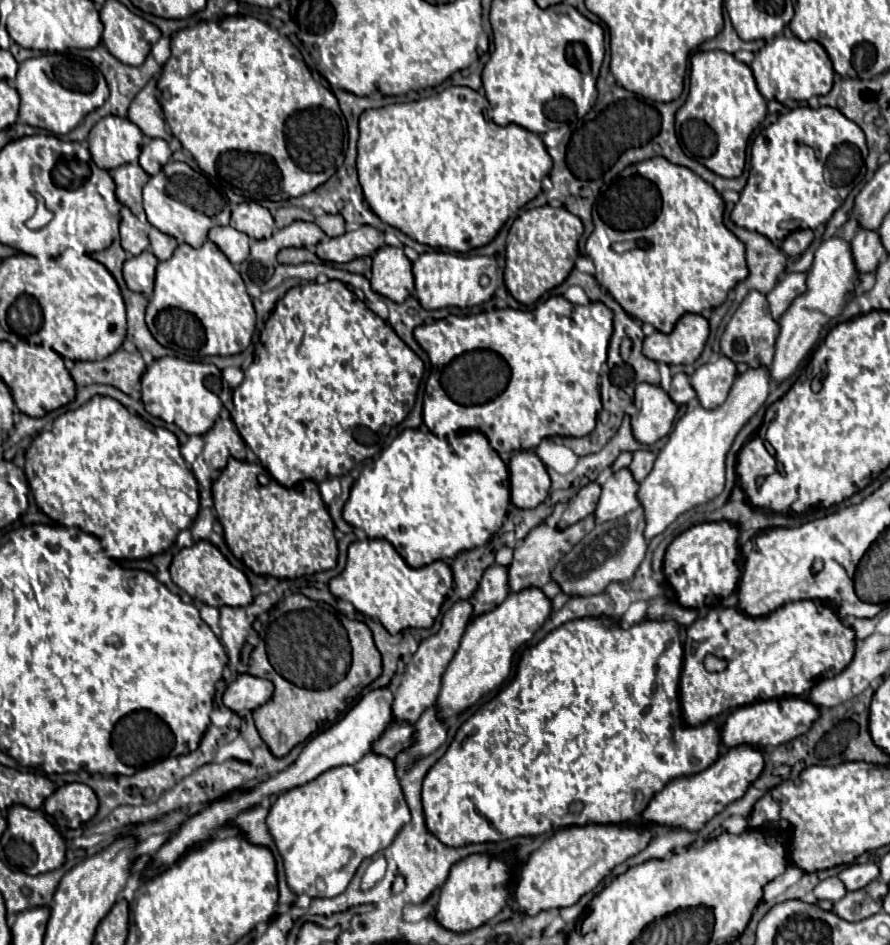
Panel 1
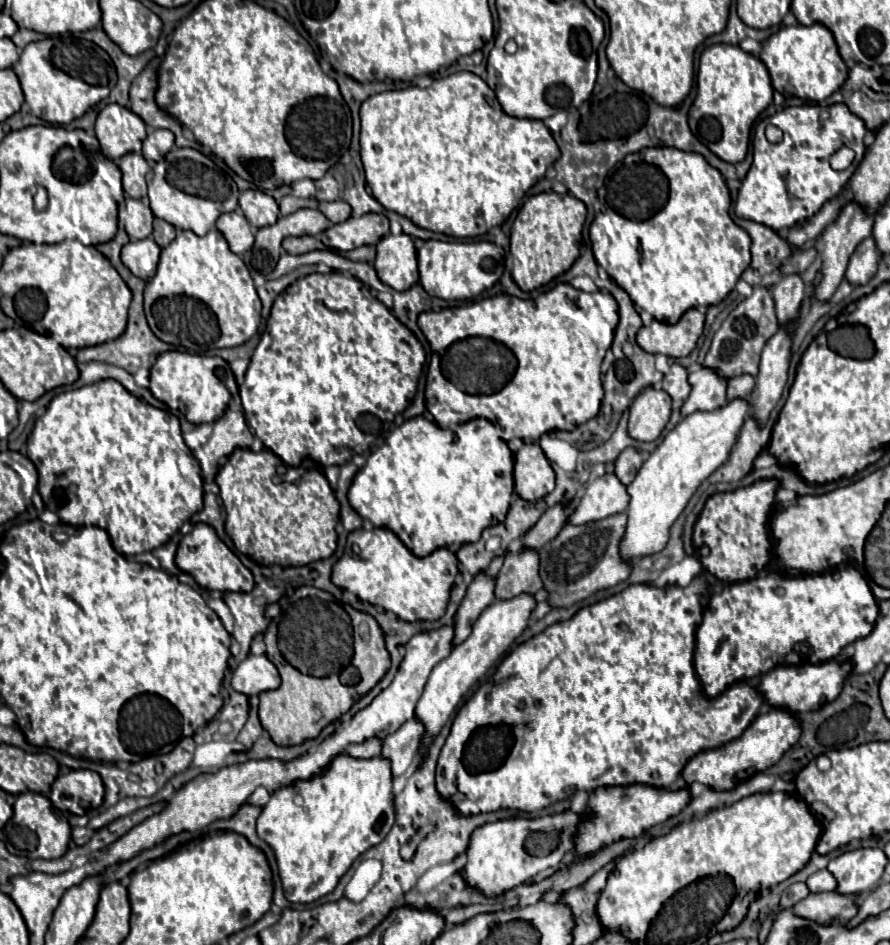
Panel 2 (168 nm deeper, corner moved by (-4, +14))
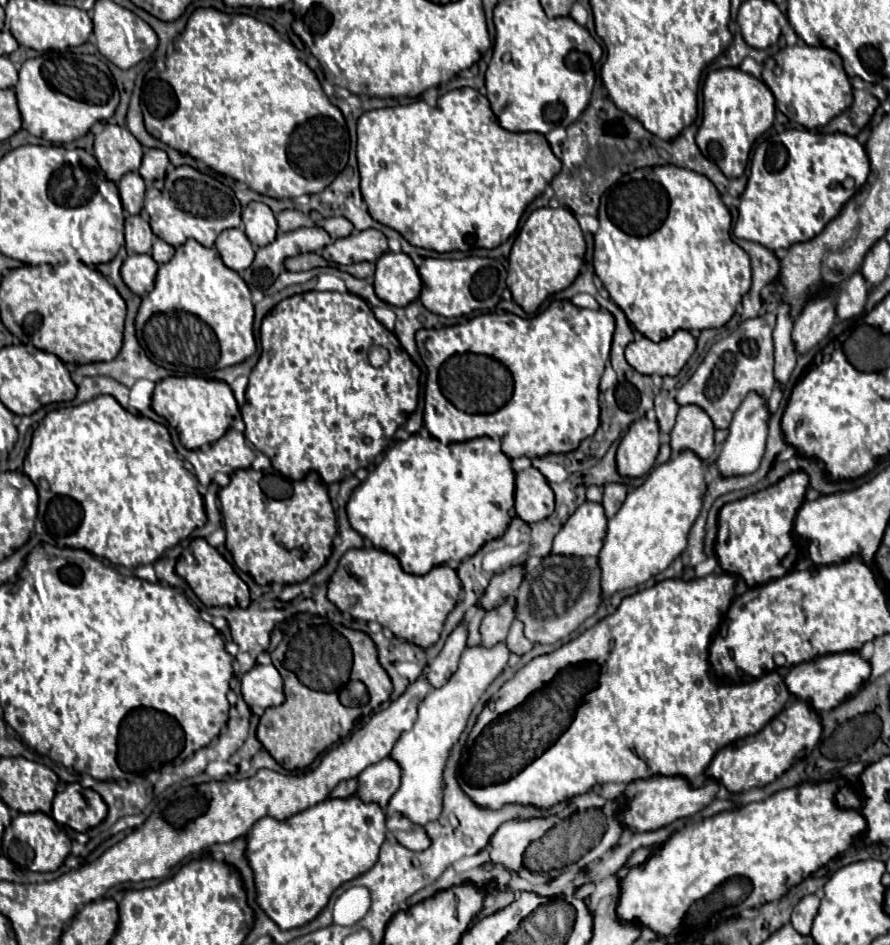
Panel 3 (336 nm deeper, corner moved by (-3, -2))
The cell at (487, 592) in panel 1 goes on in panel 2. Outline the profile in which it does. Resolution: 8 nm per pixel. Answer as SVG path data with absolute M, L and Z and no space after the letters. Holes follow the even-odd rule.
M480 572L480 576L476 576L472 580L472 584L468 586L468 592L466 592L456 616L454 616L454 620L456 620L454 644L460 644L462 640L468 638L474 620L480 616L480 612L488 604L492 604L496 600L494 586L496 586L496 580L492 576L488 576L486 572Z

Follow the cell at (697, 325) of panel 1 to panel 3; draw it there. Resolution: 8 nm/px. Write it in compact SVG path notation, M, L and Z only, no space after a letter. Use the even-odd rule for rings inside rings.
M677 330L671 338L665 338L659 344L649 338L631 342L625 350L625 358L639 374L677 376L693 350L695 338L687 330Z

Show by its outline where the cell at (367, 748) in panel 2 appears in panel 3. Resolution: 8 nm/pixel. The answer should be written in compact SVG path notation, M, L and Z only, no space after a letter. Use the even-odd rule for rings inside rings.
M347 780L347 782L339 782L337 784L337 788L329 794L329 798L349 798L349 796L353 796L355 794L355 790L357 790L357 780Z

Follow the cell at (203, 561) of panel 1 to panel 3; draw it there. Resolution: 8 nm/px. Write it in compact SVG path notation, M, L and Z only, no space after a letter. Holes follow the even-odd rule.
M193 538L189 548L183 550L181 558L177 560L177 574L189 582L193 592L205 606L239 606L247 608L251 604L247 584L237 576L233 566L205 542L205 538Z

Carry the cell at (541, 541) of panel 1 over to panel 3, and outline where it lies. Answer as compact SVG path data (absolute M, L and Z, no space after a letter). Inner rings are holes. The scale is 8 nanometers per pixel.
M509 598L507 604L491 610L481 620L479 632L481 632L481 646L491 648L499 642L505 642L505 636L509 632L511 622L515 620L515 600Z

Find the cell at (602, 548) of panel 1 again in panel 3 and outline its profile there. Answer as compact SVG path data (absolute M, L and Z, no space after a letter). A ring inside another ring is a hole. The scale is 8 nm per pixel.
M547 556L531 558L525 564L523 582L515 594L515 612L517 620L523 622L523 634L529 642L553 644L575 632L587 616L595 614L599 602L599 564L595 556Z

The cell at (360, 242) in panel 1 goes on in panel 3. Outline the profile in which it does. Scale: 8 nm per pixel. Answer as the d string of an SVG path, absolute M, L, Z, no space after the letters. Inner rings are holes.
M379 230L353 232L347 238L339 238L323 250L323 258L335 264L355 264L355 262L375 262L387 252L387 238Z

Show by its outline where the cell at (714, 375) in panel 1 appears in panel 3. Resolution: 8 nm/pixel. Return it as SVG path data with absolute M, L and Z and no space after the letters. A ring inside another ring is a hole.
M683 406L671 430L671 456L691 450L705 464L711 464L715 456L713 434L713 422L699 406Z

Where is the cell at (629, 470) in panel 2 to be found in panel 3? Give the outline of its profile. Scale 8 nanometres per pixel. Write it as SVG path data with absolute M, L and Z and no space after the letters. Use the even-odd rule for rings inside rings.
M607 484L603 488L601 504L603 504L603 510L605 510L607 518L613 518L619 512L625 496L627 496L627 488L623 484Z

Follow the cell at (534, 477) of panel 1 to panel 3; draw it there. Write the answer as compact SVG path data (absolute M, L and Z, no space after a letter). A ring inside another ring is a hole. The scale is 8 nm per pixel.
M527 468L515 478L515 512L527 522L545 520L555 508L555 496L545 476L537 468Z

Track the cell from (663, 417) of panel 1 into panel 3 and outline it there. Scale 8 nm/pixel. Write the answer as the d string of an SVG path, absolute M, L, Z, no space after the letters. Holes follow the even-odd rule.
M647 418L635 422L625 432L617 454L617 472L627 478L645 476L657 458L659 452L659 424Z

